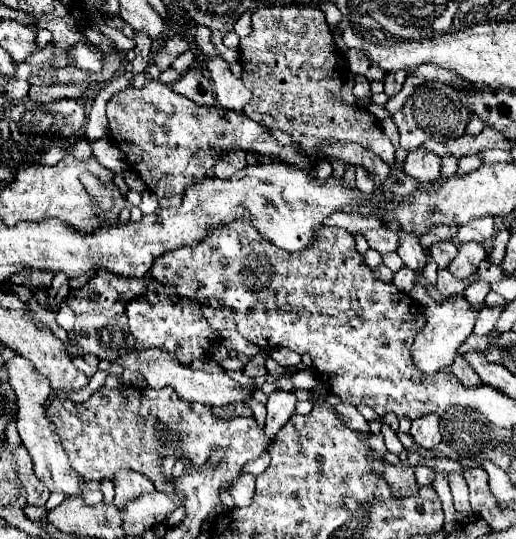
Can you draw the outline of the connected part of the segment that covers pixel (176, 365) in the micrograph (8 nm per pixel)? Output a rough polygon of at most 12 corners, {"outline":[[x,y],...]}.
{"outline":[[162,350],[130,352],[122,368],[140,370],[152,388],[172,386],[208,406],[254,396],[228,374],[182,366]]}

